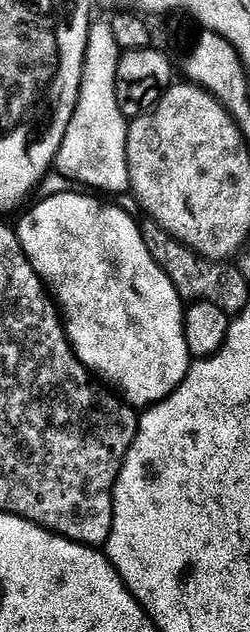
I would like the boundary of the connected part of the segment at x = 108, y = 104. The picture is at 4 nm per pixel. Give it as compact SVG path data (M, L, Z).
M94 21L89 29L87 56L75 116L57 153L56 173L73 182L107 192L128 193L132 187L129 175L129 128L117 95L117 73L123 51L115 40L112 21Z

